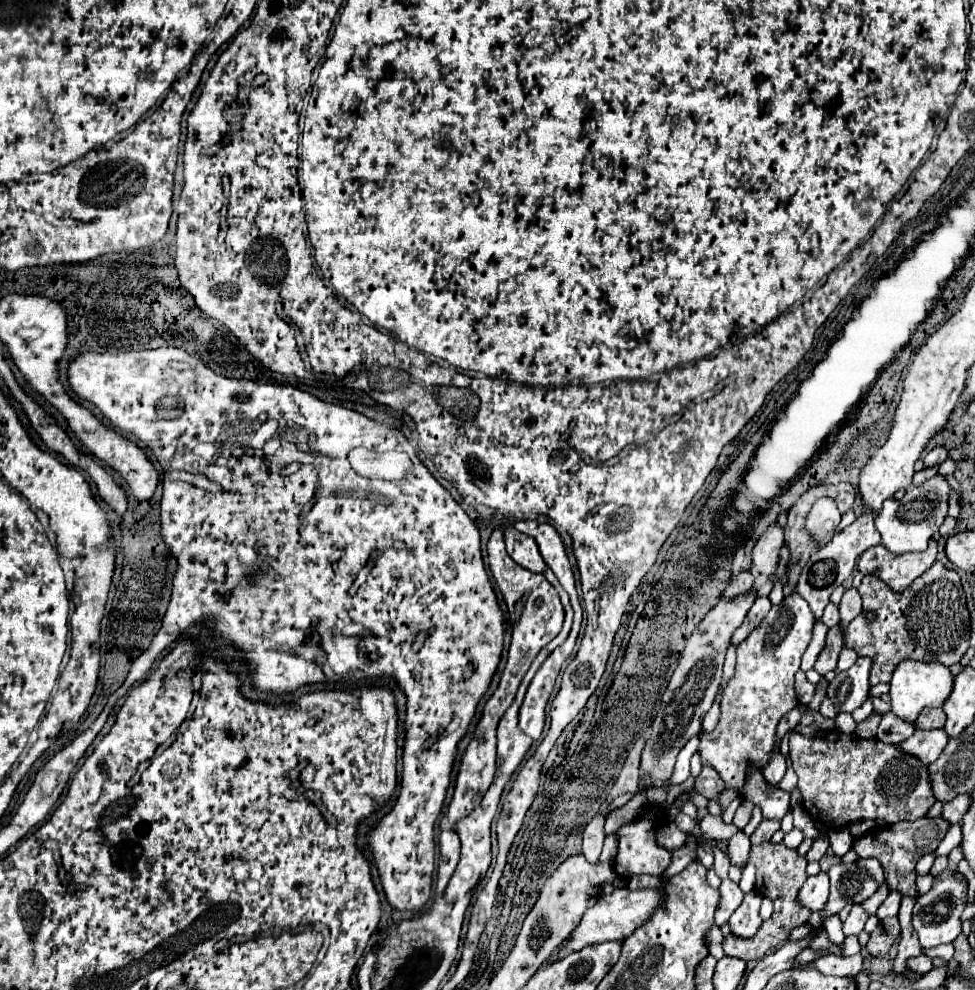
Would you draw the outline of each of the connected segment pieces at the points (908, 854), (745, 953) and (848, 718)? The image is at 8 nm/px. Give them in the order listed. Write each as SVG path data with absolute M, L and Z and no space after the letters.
M922 817L912 823L900 821L900 823L886 825L886 827L874 827L866 835L856 837L854 851L858 853L858 857L876 857L882 863L882 869L886 875L886 885L890 887L890 891L900 891L902 895L916 899L918 889L916 889L914 865L922 855L936 851L936 847L940 845L940 841L944 839L944 835L948 833L950 827L952 827L952 823L942 817Z
M762 843L762 845L754 845L750 849L750 857L748 863L752 863L756 867L756 885L754 889L762 895L774 901L774 913L768 921L764 921L758 929L758 933L750 939L744 937L736 937L734 933L724 937L724 953L730 957L738 957L744 961L752 961L752 959L760 959L766 953L778 949L780 945L784 945L788 941L788 933L794 927L800 927L804 923L808 923L812 911L806 909L804 905L798 903L798 891L802 889L804 881L808 879L806 875L806 857L800 857L794 849L788 849L784 843Z
M838 713L834 721L842 733L854 733L854 719L850 713Z

